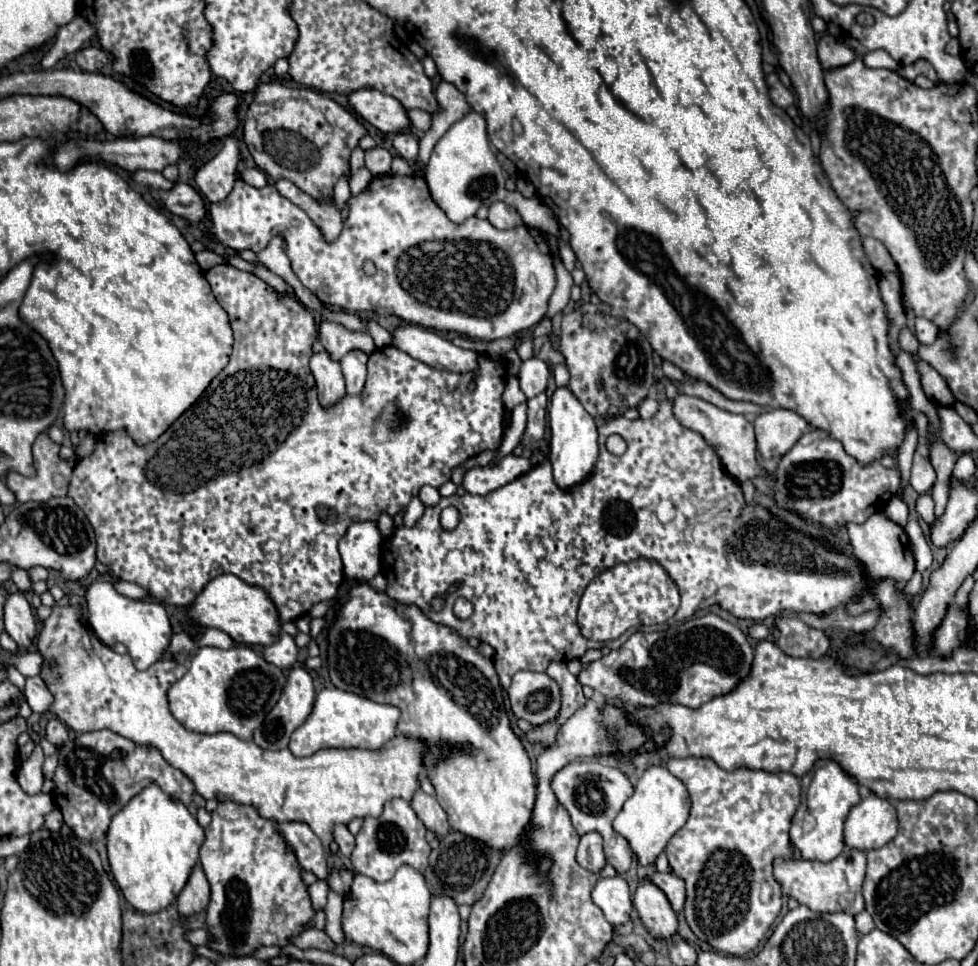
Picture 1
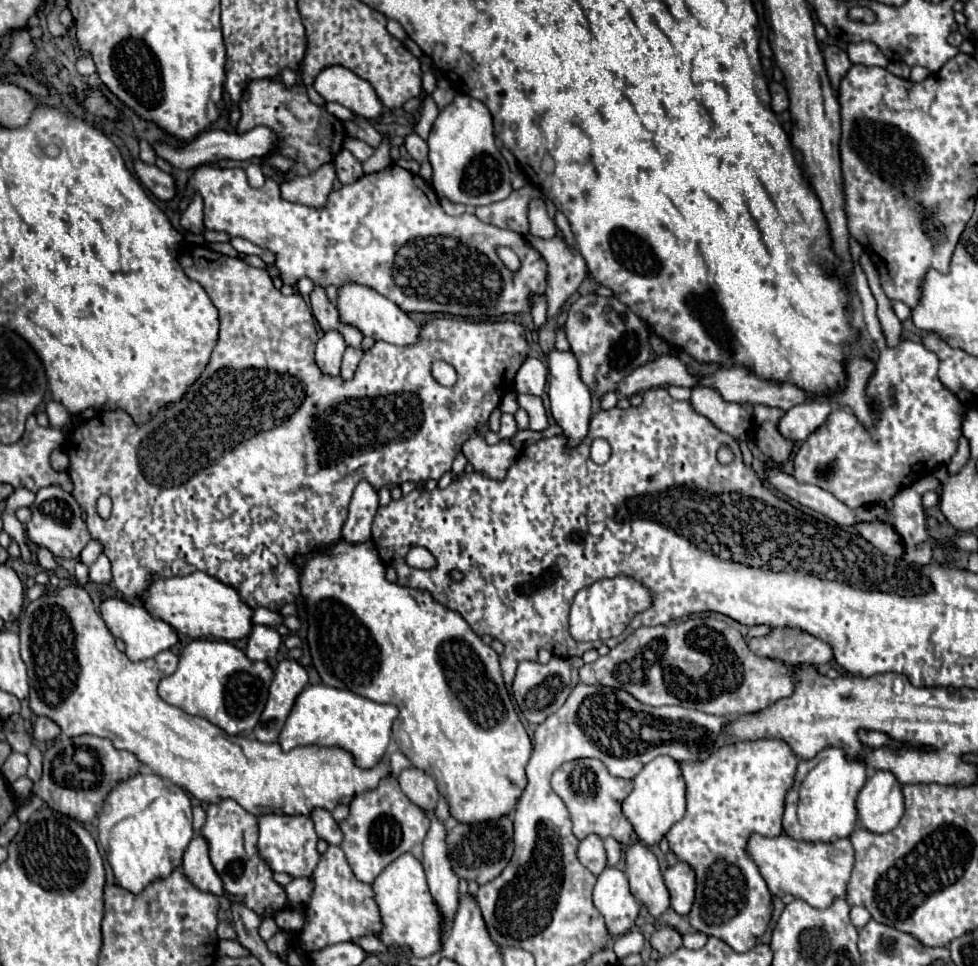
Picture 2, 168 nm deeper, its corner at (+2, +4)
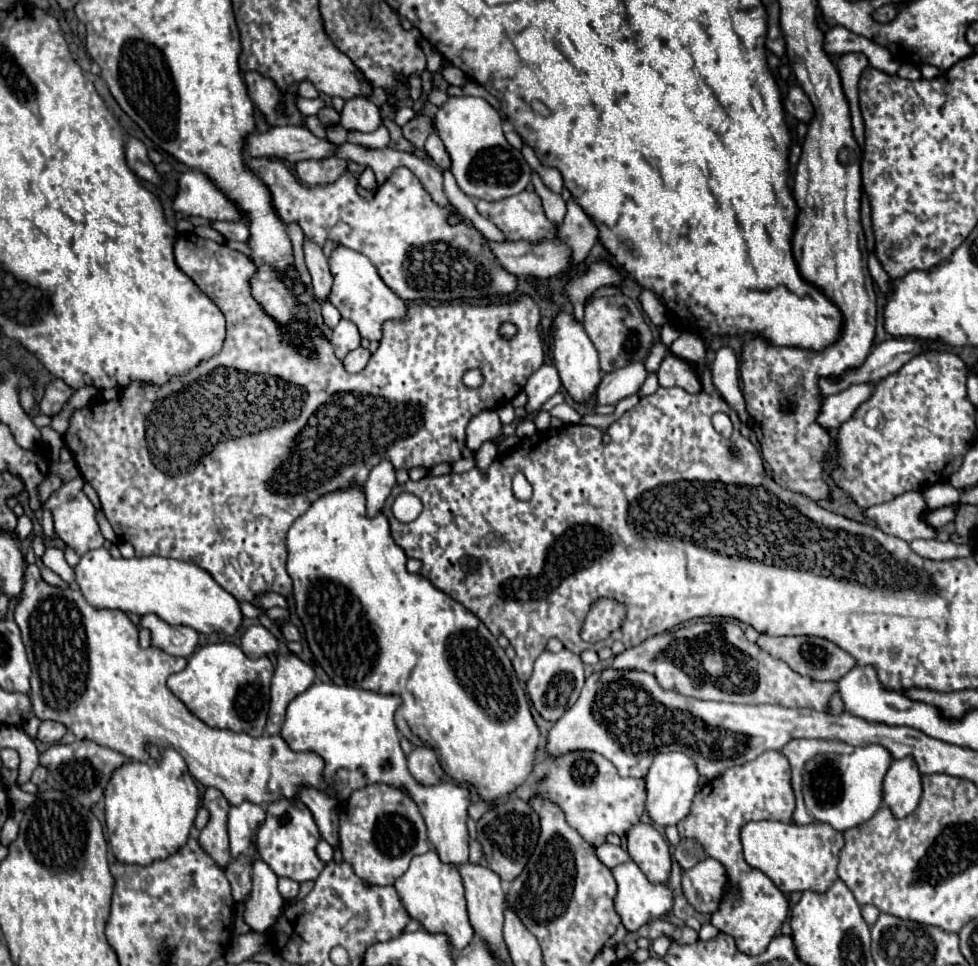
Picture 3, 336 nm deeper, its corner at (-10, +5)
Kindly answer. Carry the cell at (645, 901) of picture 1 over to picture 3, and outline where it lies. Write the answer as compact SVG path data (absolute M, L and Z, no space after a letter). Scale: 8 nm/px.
M638 822L628 832L628 854L652 884L666 884L672 870L670 846L660 832L644 822Z

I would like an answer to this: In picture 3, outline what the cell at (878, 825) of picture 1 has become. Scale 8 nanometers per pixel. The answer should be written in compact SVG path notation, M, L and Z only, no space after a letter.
M912 758L894 760L884 776L882 802L892 810L894 818L906 818L918 806L922 794L920 772Z

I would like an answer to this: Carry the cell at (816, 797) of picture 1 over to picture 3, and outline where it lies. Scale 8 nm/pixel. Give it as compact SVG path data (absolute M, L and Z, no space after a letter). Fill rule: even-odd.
M794 739L782 748L782 754L792 766L796 824L806 826L810 822L822 822L830 824L834 830L848 830L868 822L882 804L882 778L892 762L892 756L884 746L874 744L856 748L840 740ZM826 768L832 768L832 772Z

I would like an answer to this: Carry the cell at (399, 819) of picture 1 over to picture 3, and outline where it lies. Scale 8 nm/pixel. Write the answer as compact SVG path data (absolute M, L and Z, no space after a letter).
M368 784L350 794L350 800L342 806L340 812L340 842L342 842L342 856L346 862L352 864L354 872L368 884L378 884L378 886L394 884L396 878L404 874L404 870L408 868L414 856L424 854L432 848L426 836L424 818L416 802L410 798L410 794L404 788L396 788L388 784Z

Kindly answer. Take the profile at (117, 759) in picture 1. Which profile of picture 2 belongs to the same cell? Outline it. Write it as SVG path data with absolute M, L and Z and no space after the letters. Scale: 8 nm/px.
M62 735L62 739L44 753L44 773L42 779L34 783L32 793L60 813L80 823L92 823L110 789L120 781L136 775L138 767L140 763L132 753L118 751L108 739L94 735Z

